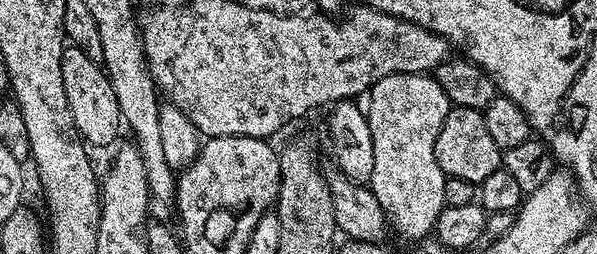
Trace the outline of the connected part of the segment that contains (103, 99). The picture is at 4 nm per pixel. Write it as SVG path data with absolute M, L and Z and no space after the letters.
M67 46L62 53L62 76L64 93L68 93L68 109L72 109L72 121L79 135L91 148L108 146L117 137L118 126L121 128L124 120L116 93L112 93L110 78L99 60L88 57L88 53L78 47Z

